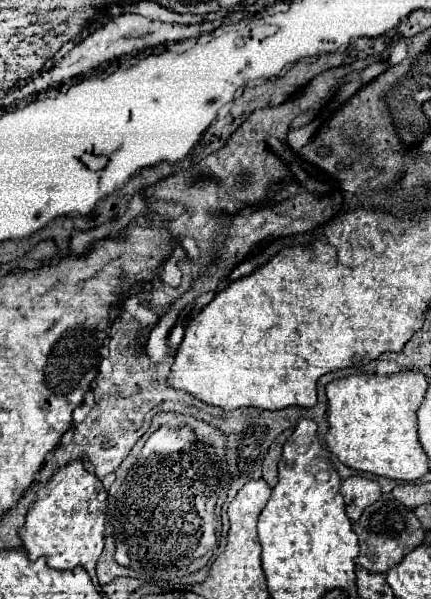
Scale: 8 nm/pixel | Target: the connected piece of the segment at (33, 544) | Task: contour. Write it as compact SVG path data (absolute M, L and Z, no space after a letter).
M73 461L51 477L51 481L37 493L25 517L25 527L19 533L29 559L47 557L53 569L85 567L93 577L97 557L105 545L105 511L107 489L101 485L95 473L89 473L81 461Z

